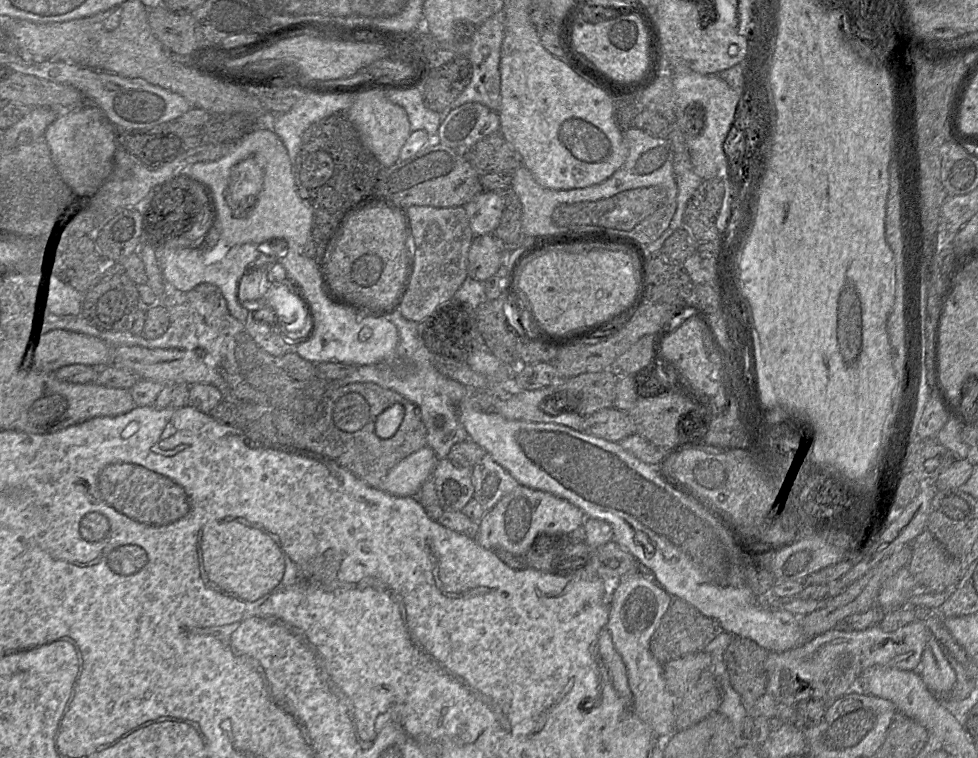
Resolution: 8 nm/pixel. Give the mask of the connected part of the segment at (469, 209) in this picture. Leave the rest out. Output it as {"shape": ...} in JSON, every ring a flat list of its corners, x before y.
{"shape":[[481,191,463,207,474,236,493,234,500,223,504,200,500,193]]}

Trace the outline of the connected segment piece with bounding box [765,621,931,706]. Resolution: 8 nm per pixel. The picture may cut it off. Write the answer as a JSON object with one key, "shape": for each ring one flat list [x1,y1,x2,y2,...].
{"shape":[[914,621,894,631,884,631,879,625,875,625,861,631,843,631,839,629,830,629,813,638,806,639,804,642,792,649,786,650,784,652,769,652,765,661,765,671,767,677,766,693,772,695,777,703,783,703,790,706,795,706,798,702,806,699,822,700,826,703,833,702,846,693,849,693,853,690,858,690,858,677,862,671,868,667,885,666,897,668,900,670,918,671,920,668,924,647,930,637,931,632,923,621]]}

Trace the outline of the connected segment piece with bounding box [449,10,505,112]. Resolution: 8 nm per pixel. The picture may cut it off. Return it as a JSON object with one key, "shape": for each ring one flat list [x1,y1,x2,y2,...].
{"shape":[[503,10,495,13,482,24,477,26,476,32,468,46,463,46,465,55,472,66,470,82,464,90,449,105,449,109,454,109,468,102,481,103,491,110,499,111,500,107,500,58,501,46,505,35,505,13]]}

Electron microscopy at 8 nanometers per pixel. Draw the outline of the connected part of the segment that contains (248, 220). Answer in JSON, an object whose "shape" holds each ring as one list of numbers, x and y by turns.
{"shape":[[270,128,255,129,220,159,197,162,181,173,196,179,212,194,218,213,216,227,229,248,272,240,284,240,287,248,302,248,311,238,312,208,299,197,287,150]]}

